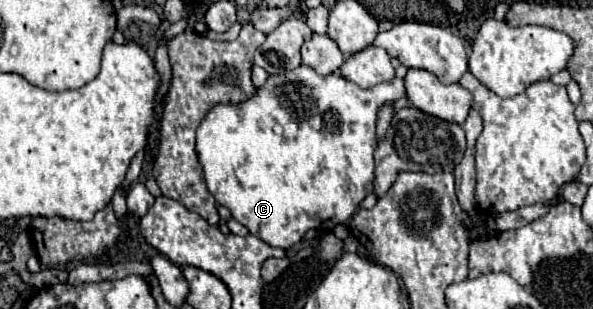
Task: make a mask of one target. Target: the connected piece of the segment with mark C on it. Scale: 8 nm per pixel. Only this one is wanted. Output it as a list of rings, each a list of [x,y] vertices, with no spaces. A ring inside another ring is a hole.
[[[298,66],[284,76],[270,76],[266,84],[256,90],[254,98],[238,104],[212,106],[200,122],[196,152],[204,168],[208,192],[218,204],[226,206],[232,218],[244,224],[250,234],[274,248],[286,250],[298,244],[310,228],[334,230],[338,224],[352,218],[358,204],[370,192],[370,186],[374,186],[378,112],[382,106],[392,106],[402,96],[406,96],[406,90],[400,78],[372,88],[360,88],[338,74],[322,78],[308,66]]]

